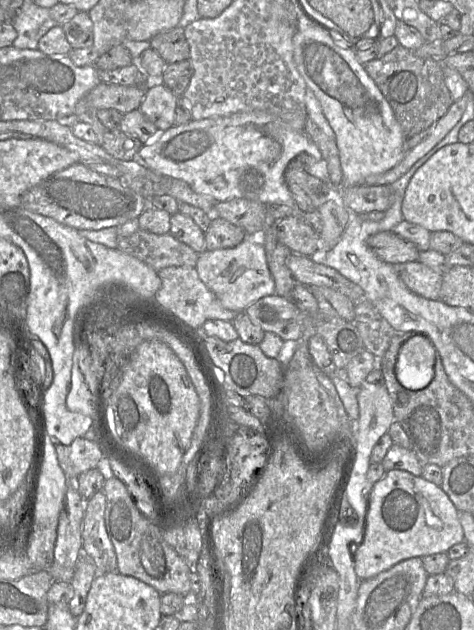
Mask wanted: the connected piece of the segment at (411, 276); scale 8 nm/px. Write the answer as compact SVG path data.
M418 261L395 266L399 278L410 291L426 299L440 299L442 273L432 270Z

